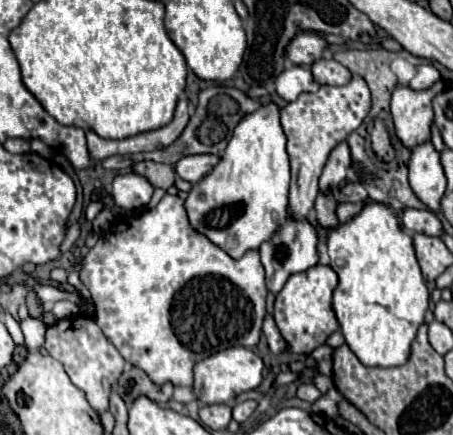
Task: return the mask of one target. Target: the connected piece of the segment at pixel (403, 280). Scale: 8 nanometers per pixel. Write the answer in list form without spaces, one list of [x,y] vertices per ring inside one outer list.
[[[379,201],[363,205],[353,219],[329,231],[327,249],[331,257],[329,265],[339,275],[339,285],[333,293],[333,311],[337,315],[347,345],[363,365],[375,367],[403,365],[409,357],[409,345],[415,339],[415,333],[423,323],[425,311],[429,307],[429,289],[425,285],[425,279],[415,257],[413,239],[403,229],[401,209],[395,209],[393,205],[385,205]]]

